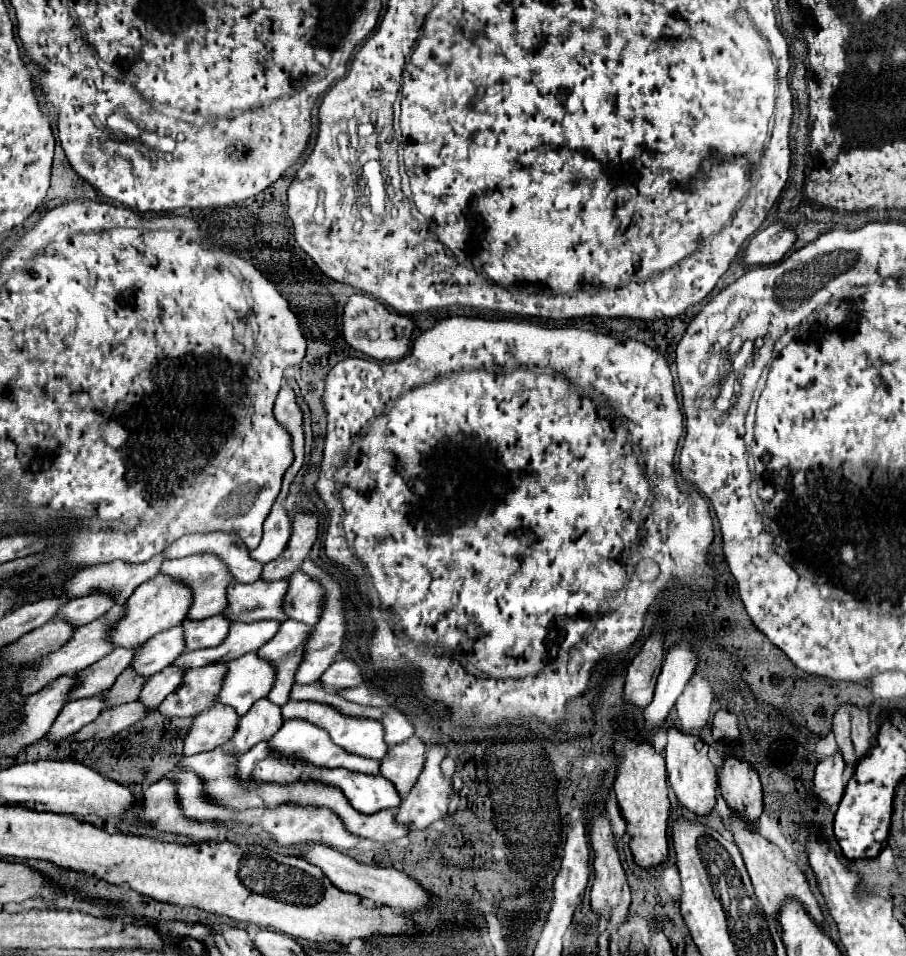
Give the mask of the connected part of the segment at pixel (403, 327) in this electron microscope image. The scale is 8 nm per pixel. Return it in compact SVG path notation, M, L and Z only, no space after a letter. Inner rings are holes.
M353 295L347 301L345 311L343 311L343 337L345 337L345 341L353 349L357 349L377 361L403 359L407 355L407 347L409 347L409 339L411 339L413 329L415 329L415 321L411 317L389 311L381 301L377 301L375 297L369 297L369 295Z

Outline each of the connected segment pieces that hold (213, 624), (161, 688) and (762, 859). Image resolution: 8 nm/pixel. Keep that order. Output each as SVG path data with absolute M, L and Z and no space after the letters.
M213 615L207 619L199 619L199 621L187 619L183 625L185 625L187 651L193 651L193 649L217 647L219 643L223 643L233 623L225 615Z
M169 665L163 671L151 675L141 691L139 701L143 701L149 709L159 707L159 703L163 703L165 695L171 695L171 691L175 691L175 687L179 687L179 683L183 681L187 667L177 667L177 665Z
M731 811L731 817L727 819L725 827L731 831L733 835L733 841L735 845L739 847L741 855L743 855L743 861L745 861L745 867L749 871L749 877L751 877L751 883L753 883L753 889L755 889L755 895L757 899L761 901L763 909L775 917L775 913L779 911L783 899L787 897L795 897L803 903L803 907L807 909L807 913L811 913L811 917L817 921L817 923L823 923L823 915L821 915L821 909L819 909L819 903L815 899L815 895L811 893L809 889L809 883L803 875L803 871L799 869L797 863L791 863L783 849L777 847L775 843L771 843L769 839L765 839L759 831L751 831L751 827L747 827L747 823L743 823L743 819L735 819L735 811Z

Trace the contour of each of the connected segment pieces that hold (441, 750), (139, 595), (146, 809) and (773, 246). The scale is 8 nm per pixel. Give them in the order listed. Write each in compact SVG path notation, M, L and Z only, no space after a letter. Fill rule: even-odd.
M435 743L427 749L425 769L421 771L415 787L409 791L409 795L397 809L397 821L409 823L411 829L427 829L435 821L441 821L449 815L449 805L451 805L451 797L453 797L455 789L453 789L453 779L447 779L441 771L441 763L443 763L445 755L447 755L447 747L441 743Z
M157 575L155 579L149 579L147 583L141 583L135 593L127 599L127 615L115 625L113 641L119 647L135 647L151 639L153 635L171 629L179 625L187 617L187 607L191 605L191 591L183 587L183 583L175 583L175 579L169 579L169 575Z
M167 777L153 783L143 795L143 811L139 815L143 821L151 821L161 831L173 831L189 835L193 841L211 841L219 837L219 823L195 823L193 819L183 819L179 803L175 803L175 783Z
M769 225L755 233L743 255L745 265L773 265L779 263L795 243L795 231L785 225Z

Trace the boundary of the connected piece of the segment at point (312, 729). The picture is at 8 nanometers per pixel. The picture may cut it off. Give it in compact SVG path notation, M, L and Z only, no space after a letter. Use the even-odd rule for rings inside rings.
M287 719L283 723L283 727L271 737L271 747L283 755L297 755L301 759L305 759L307 763L313 765L323 765L323 767L345 767L349 771L359 771L359 773L367 773L367 775L379 775L379 767L381 763L375 759L363 759L359 755L351 755L349 751L343 751L339 747L335 747L335 743L331 743L331 737L327 735L327 731L323 731L321 727L315 727L313 723L307 723L305 719Z

